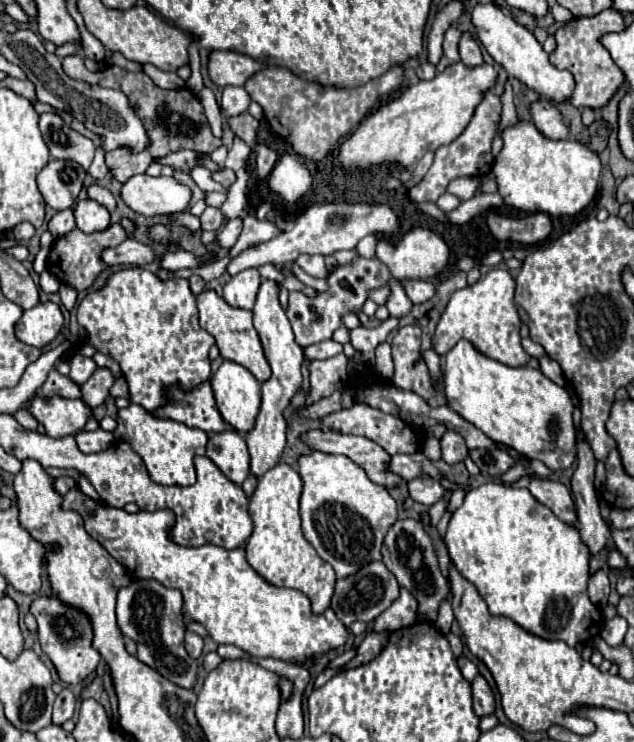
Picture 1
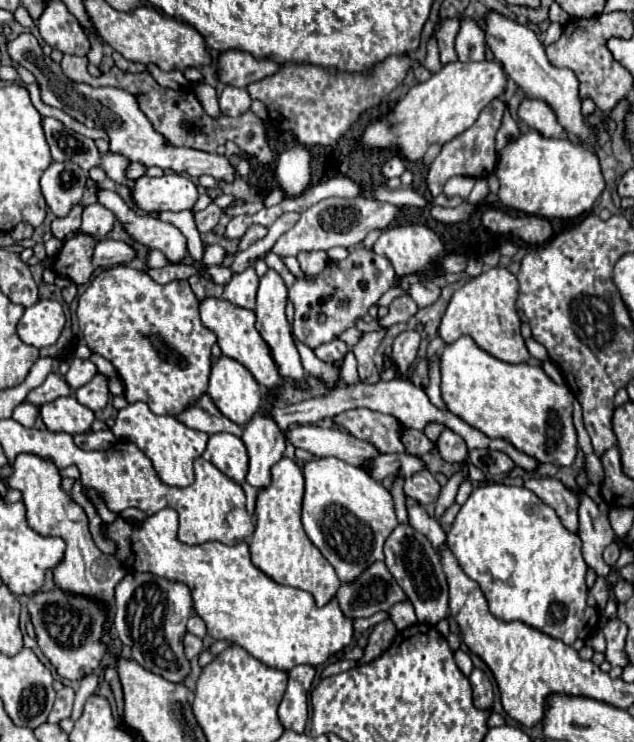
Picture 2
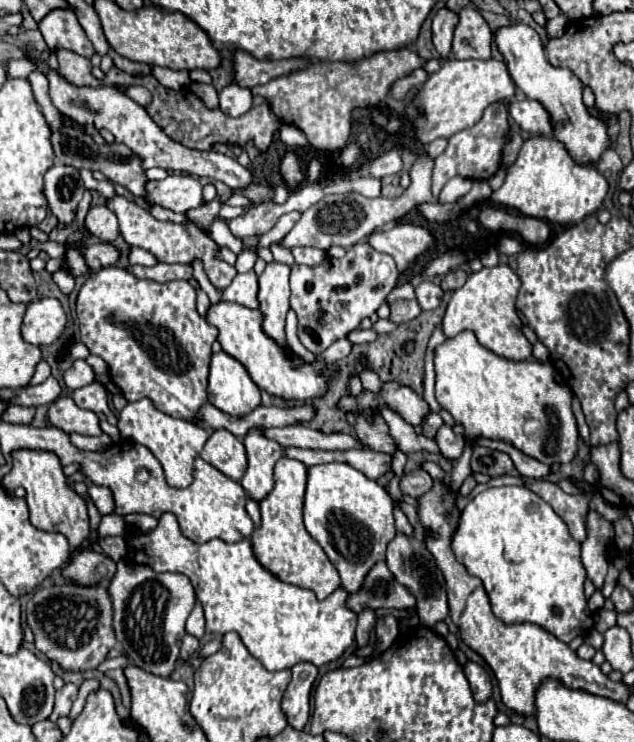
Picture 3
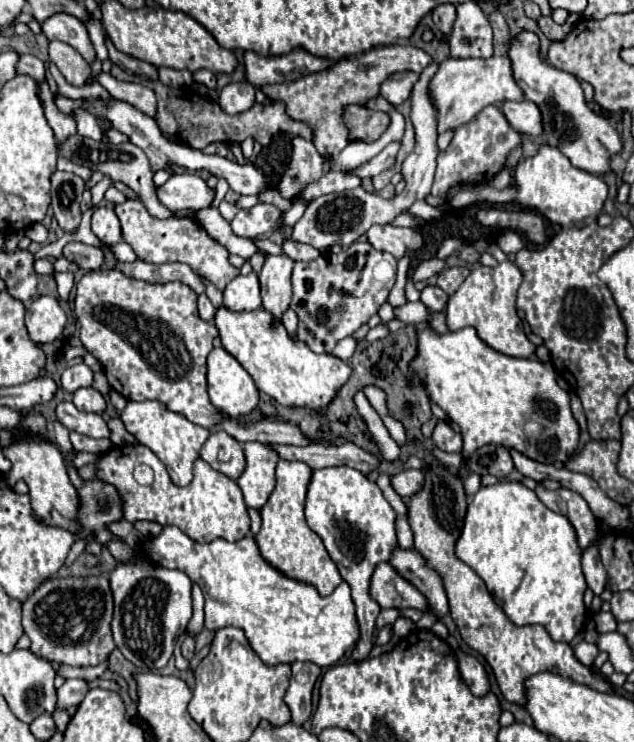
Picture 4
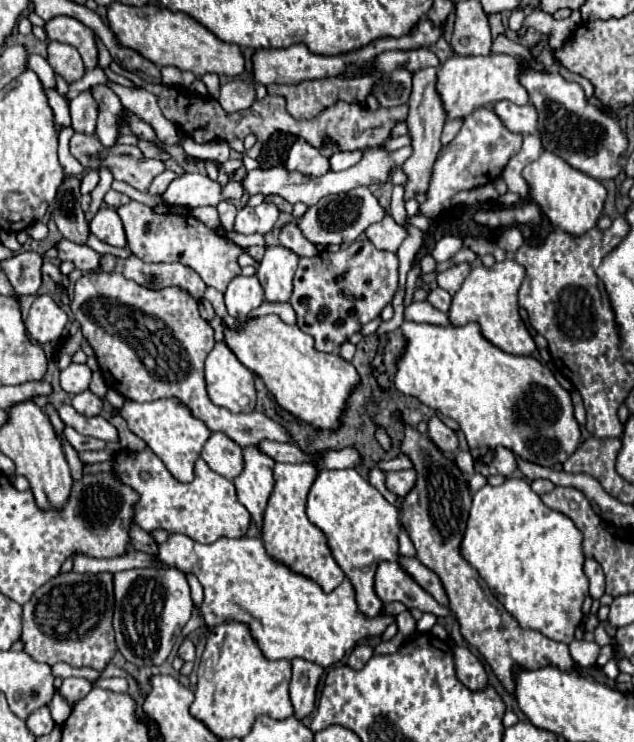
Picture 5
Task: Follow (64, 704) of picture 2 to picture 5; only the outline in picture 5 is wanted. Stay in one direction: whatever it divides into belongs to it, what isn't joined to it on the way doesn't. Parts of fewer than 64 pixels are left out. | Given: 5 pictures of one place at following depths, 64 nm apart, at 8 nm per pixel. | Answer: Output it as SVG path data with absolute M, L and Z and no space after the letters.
M64 678L60 686L60 694L68 700L70 706L74 706L78 700L82 700L92 690L92 684L84 678Z

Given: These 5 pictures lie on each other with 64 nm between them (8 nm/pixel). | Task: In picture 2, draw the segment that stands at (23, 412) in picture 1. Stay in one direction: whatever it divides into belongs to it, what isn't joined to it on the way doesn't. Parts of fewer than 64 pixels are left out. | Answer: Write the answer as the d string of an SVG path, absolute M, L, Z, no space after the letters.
M24 402L18 404L18 406L14 408L14 412L12 412L12 418L14 418L16 422L20 422L22 426L26 426L26 428L32 428L32 426L34 426L37 416L37 407L32 404L24 404Z

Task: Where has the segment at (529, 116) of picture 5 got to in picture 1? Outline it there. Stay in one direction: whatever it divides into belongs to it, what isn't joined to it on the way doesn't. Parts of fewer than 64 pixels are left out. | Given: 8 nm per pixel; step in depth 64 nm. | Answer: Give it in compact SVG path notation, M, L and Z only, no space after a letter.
M540 98L530 104L530 120L546 138L560 140L566 138L570 132L566 118L548 98Z

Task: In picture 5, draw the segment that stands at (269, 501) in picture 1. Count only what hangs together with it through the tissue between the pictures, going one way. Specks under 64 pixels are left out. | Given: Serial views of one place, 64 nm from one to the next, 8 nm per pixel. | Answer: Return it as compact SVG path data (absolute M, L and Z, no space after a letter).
M310 462L274 466L276 484L274 484L274 490L268 498L268 506L264 512L262 540L264 540L266 552L274 560L290 566L298 574L312 578L314 582L322 586L324 592L332 592L344 580L344 572L332 558L324 532L318 526L314 526L306 516L306 496L316 476L318 476L318 468Z

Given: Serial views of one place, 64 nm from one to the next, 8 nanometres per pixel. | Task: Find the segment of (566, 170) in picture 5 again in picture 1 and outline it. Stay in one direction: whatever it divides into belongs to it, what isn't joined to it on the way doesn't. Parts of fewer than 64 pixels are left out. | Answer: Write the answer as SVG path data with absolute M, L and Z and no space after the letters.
M518 122L514 128L502 132L504 148L494 160L494 176L498 182L498 192L504 198L504 204L514 206L522 212L544 212L550 216L574 216L592 204L598 192L600 180L600 158L588 146L576 140L550 140L546 138L532 122Z

